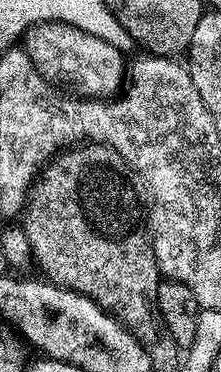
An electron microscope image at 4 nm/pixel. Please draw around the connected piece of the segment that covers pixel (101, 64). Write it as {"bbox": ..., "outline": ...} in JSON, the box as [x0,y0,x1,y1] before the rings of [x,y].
{"bbox":[22,22,126,99],"outline":[[[38,22],[23,31],[22,40],[23,50],[42,77],[57,87],[71,88],[77,95],[107,99],[125,81],[126,58],[117,46],[65,22]]]}

